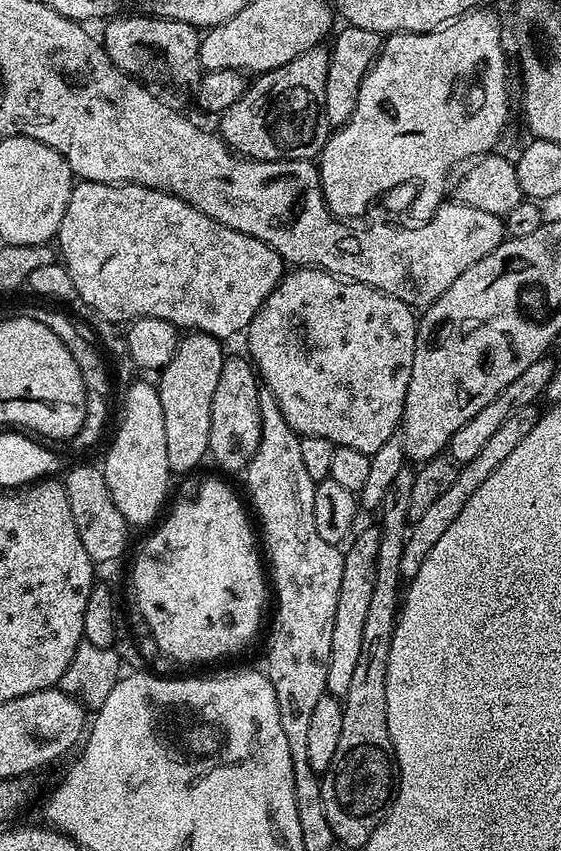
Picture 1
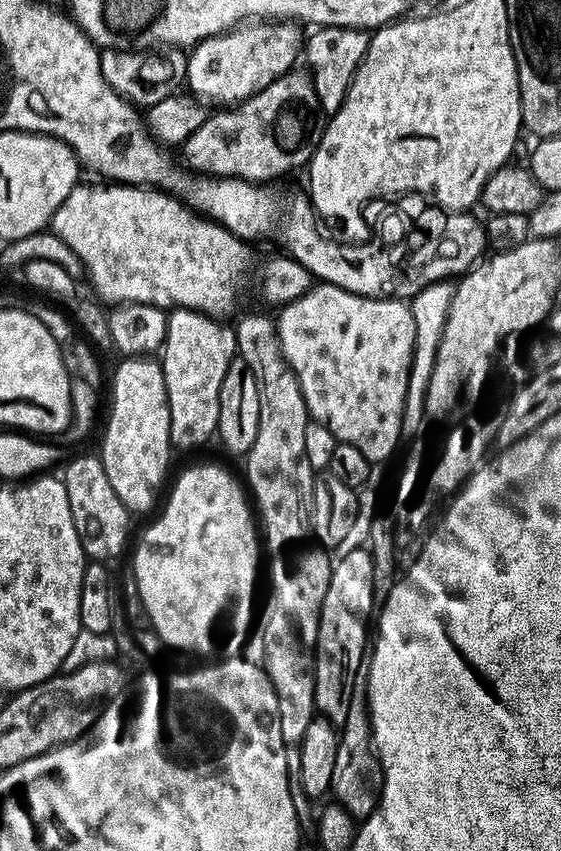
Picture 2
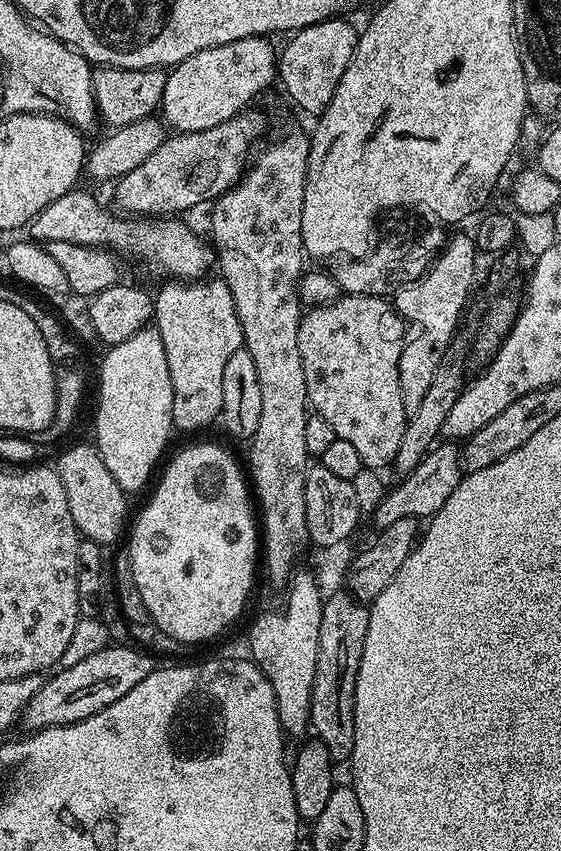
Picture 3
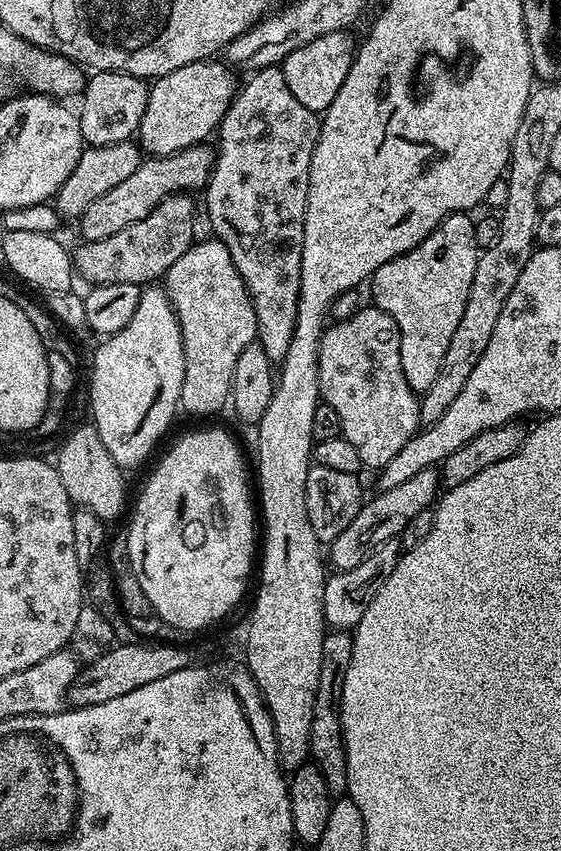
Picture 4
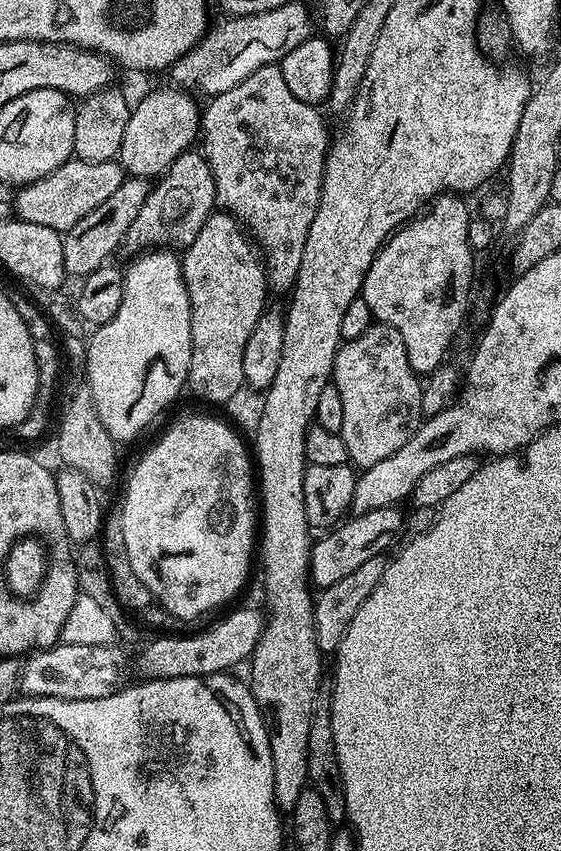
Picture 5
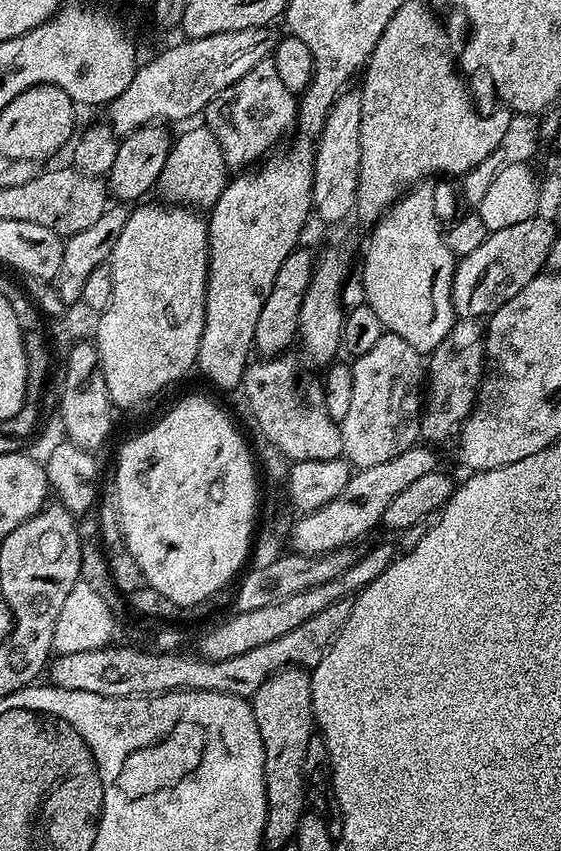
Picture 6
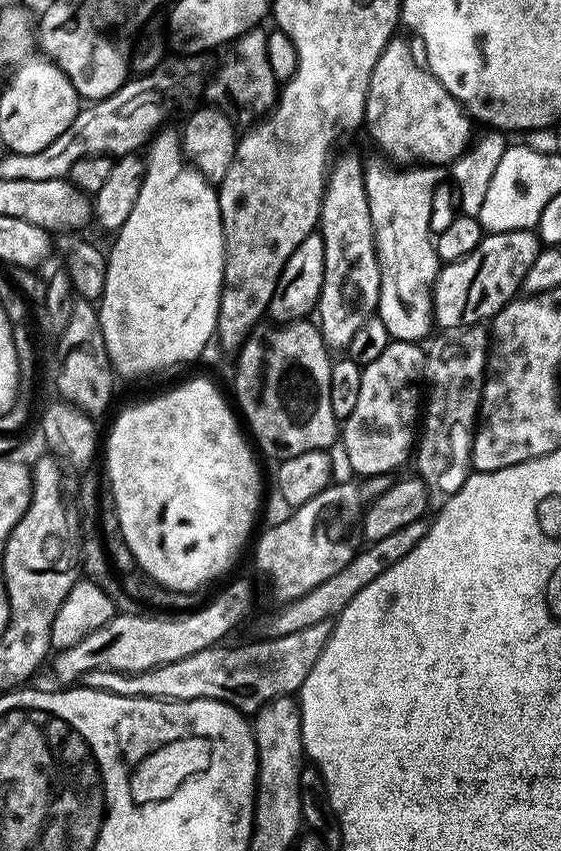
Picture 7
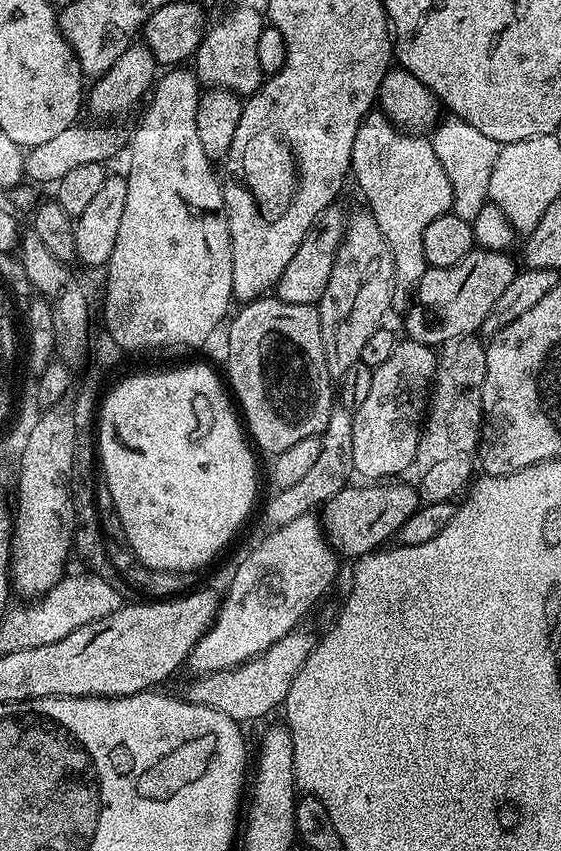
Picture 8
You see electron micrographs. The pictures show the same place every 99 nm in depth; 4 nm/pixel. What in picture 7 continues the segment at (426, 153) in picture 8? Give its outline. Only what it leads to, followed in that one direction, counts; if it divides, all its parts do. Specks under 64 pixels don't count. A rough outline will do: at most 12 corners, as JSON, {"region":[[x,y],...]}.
{"region":[[364,160],[376,227],[375,315],[424,342],[442,267],[441,169]]}

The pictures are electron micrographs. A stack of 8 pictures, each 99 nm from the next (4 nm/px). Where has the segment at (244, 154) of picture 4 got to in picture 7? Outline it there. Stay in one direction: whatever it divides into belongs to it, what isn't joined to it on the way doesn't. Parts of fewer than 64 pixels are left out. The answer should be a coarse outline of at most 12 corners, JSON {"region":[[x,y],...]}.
{"region":[[252,28],[205,83],[223,112],[272,111],[278,82],[266,58],[268,32]]}

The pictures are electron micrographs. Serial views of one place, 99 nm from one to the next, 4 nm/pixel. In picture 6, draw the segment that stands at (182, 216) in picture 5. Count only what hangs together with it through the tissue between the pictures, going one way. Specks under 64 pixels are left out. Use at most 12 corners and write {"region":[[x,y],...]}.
{"region":[[207,126],[171,141],[158,188],[210,210],[230,169]]}

